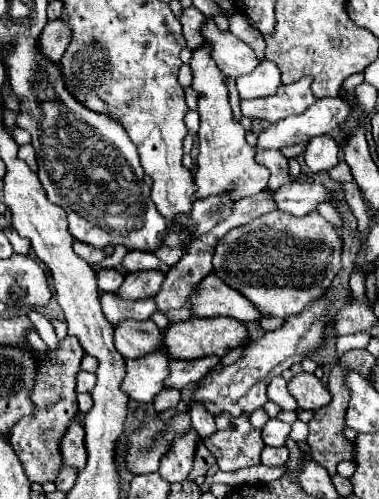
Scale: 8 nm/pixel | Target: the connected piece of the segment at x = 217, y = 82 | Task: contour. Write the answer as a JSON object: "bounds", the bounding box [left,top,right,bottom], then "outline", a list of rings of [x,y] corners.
{"bounds":[189,41,269,199],"outline":[[[207,41],[193,51],[189,65],[193,71],[191,89],[195,93],[199,93],[197,113],[201,119],[199,155],[197,155],[197,173],[195,173],[195,185],[197,185],[195,197],[203,199],[203,197],[209,197],[213,193],[231,191],[233,199],[241,199],[241,197],[259,193],[261,189],[267,187],[269,169],[255,163],[255,159],[253,159],[255,147],[247,145],[245,129],[241,127],[241,123],[233,121],[227,81],[225,81],[225,75],[221,73],[221,69],[215,65]]]}

